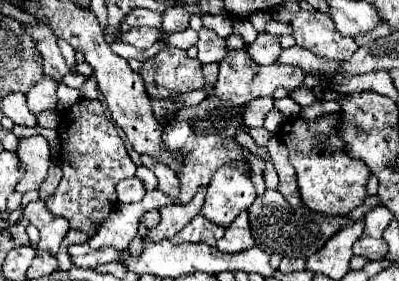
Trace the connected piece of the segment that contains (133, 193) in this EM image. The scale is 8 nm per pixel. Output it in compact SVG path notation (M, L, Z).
M132 177L132 179L124 179L116 183L116 193L118 193L120 203L138 203L142 201L146 189L138 177Z

